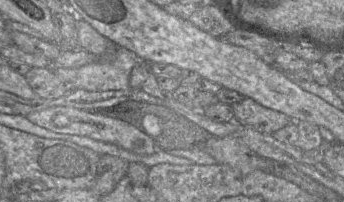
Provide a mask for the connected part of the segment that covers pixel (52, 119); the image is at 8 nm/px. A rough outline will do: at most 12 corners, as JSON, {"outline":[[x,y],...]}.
{"outline":[[54,106],[26,118],[140,155],[158,151],[135,126],[97,111]]}

